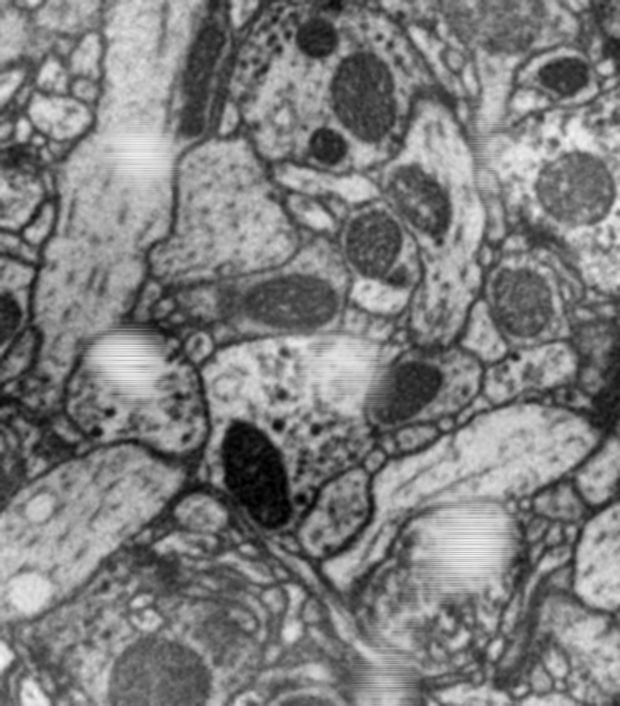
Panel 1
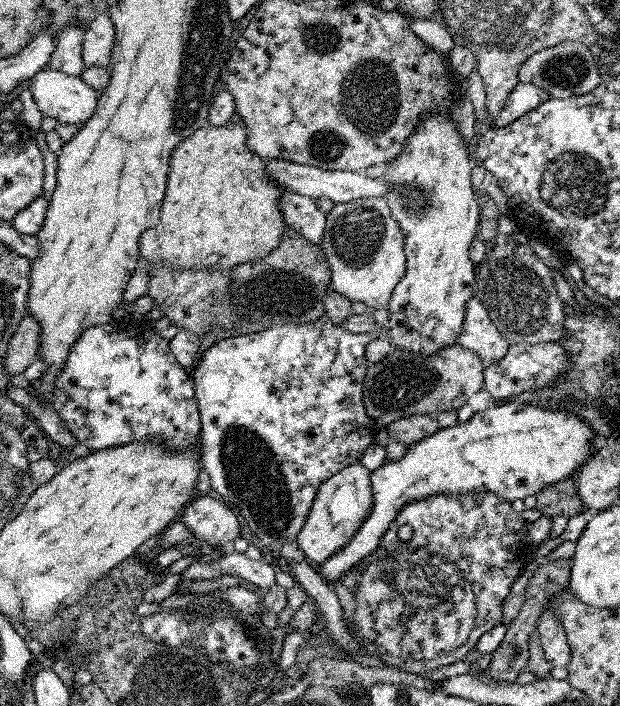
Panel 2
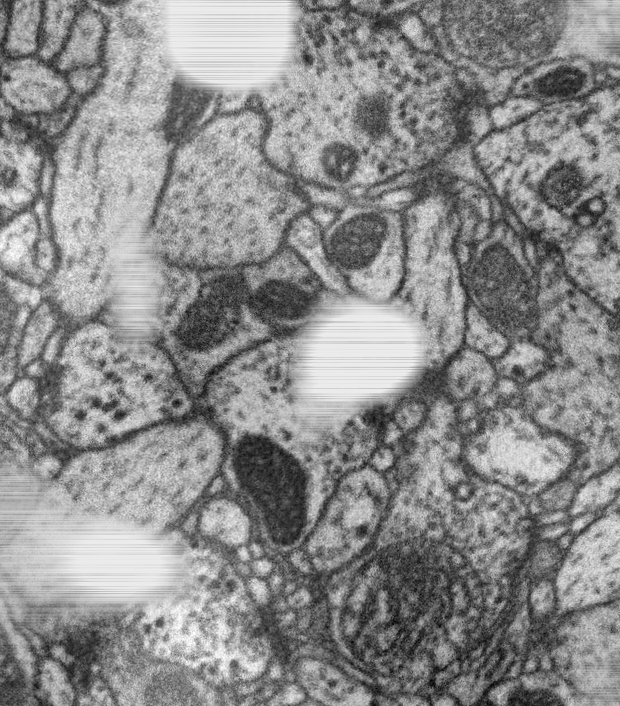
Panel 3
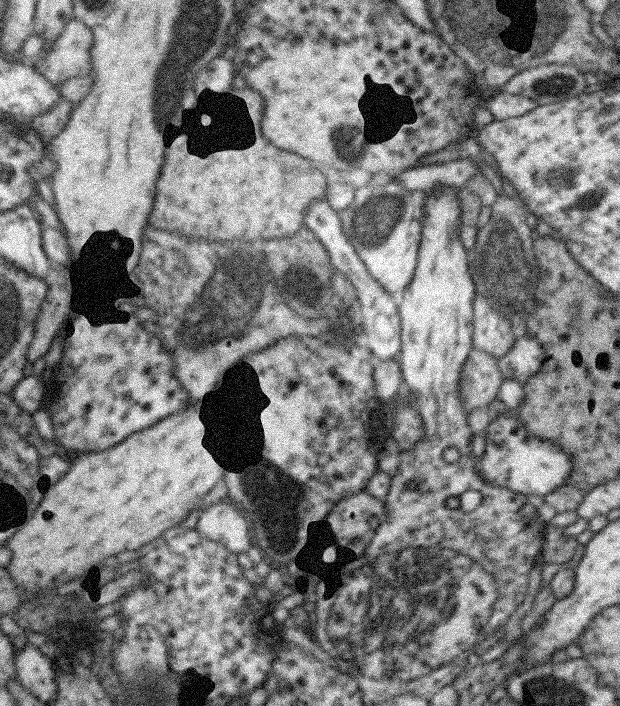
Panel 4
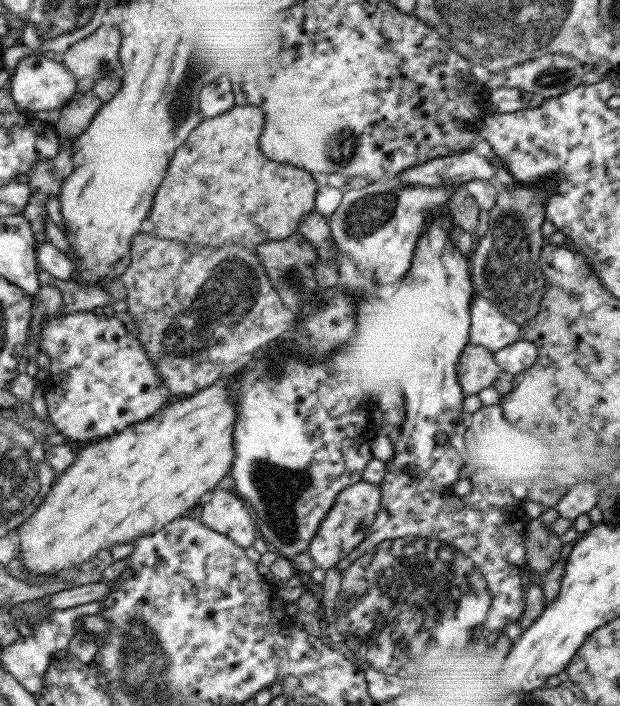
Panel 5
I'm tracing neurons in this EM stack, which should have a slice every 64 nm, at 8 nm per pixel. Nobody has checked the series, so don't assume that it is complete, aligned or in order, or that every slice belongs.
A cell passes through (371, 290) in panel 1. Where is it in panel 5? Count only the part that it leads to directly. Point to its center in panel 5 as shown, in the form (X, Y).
(379, 226)

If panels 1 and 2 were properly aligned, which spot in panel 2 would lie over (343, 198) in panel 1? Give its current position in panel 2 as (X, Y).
(330, 195)

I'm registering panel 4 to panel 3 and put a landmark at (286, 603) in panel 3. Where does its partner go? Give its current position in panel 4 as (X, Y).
(283, 605)

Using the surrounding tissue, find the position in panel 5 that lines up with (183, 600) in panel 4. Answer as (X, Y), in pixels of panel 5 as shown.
(186, 596)

